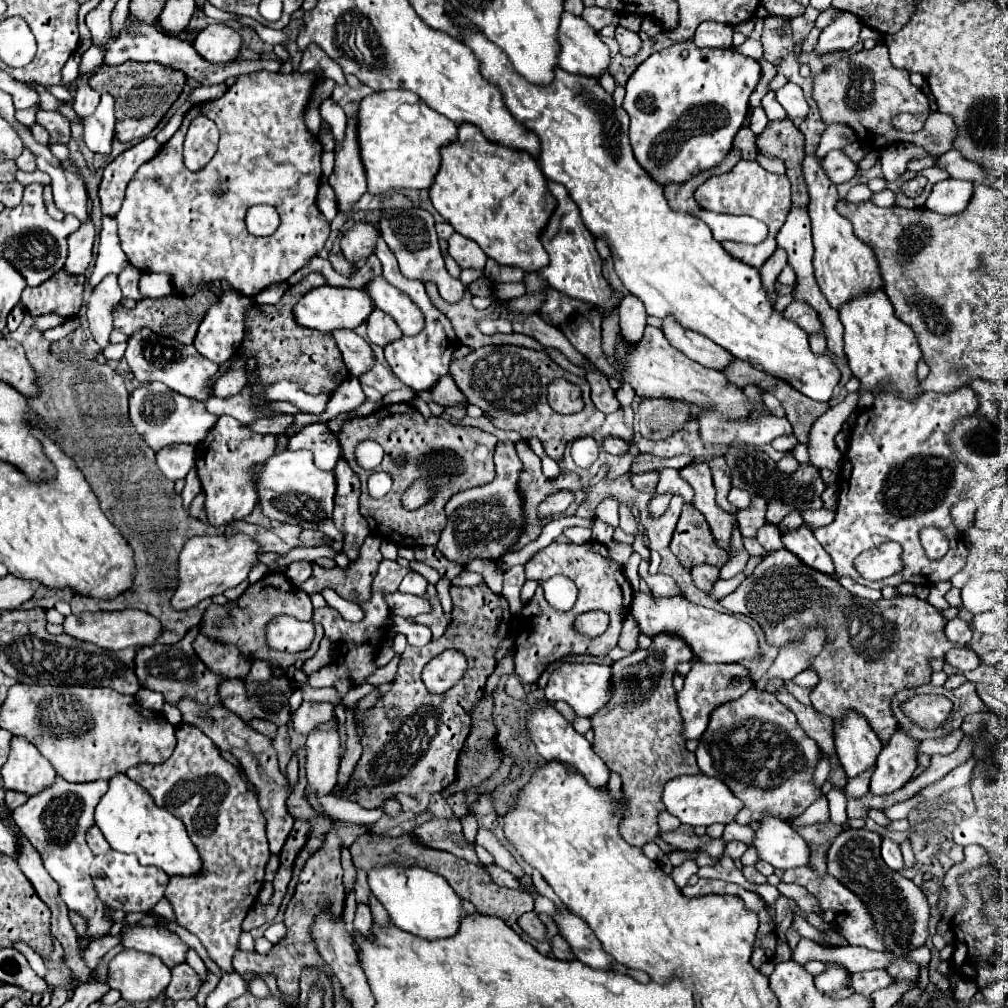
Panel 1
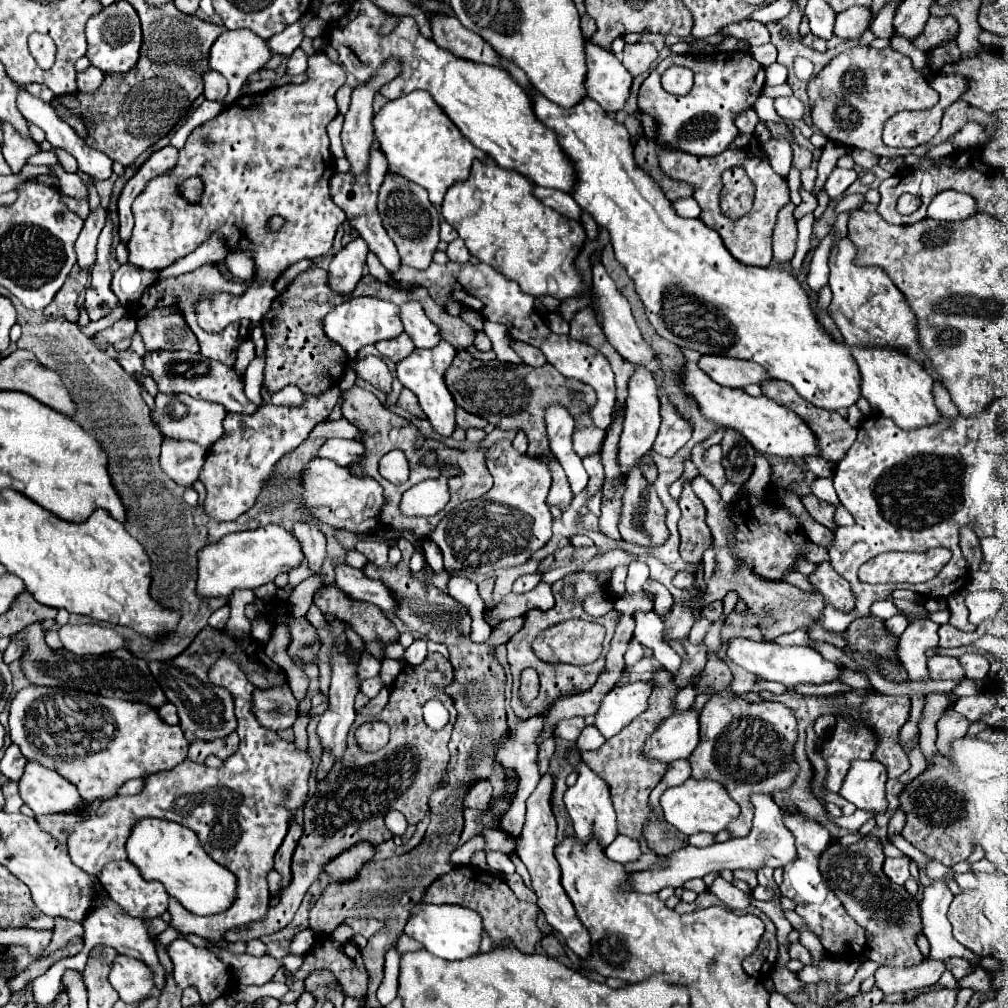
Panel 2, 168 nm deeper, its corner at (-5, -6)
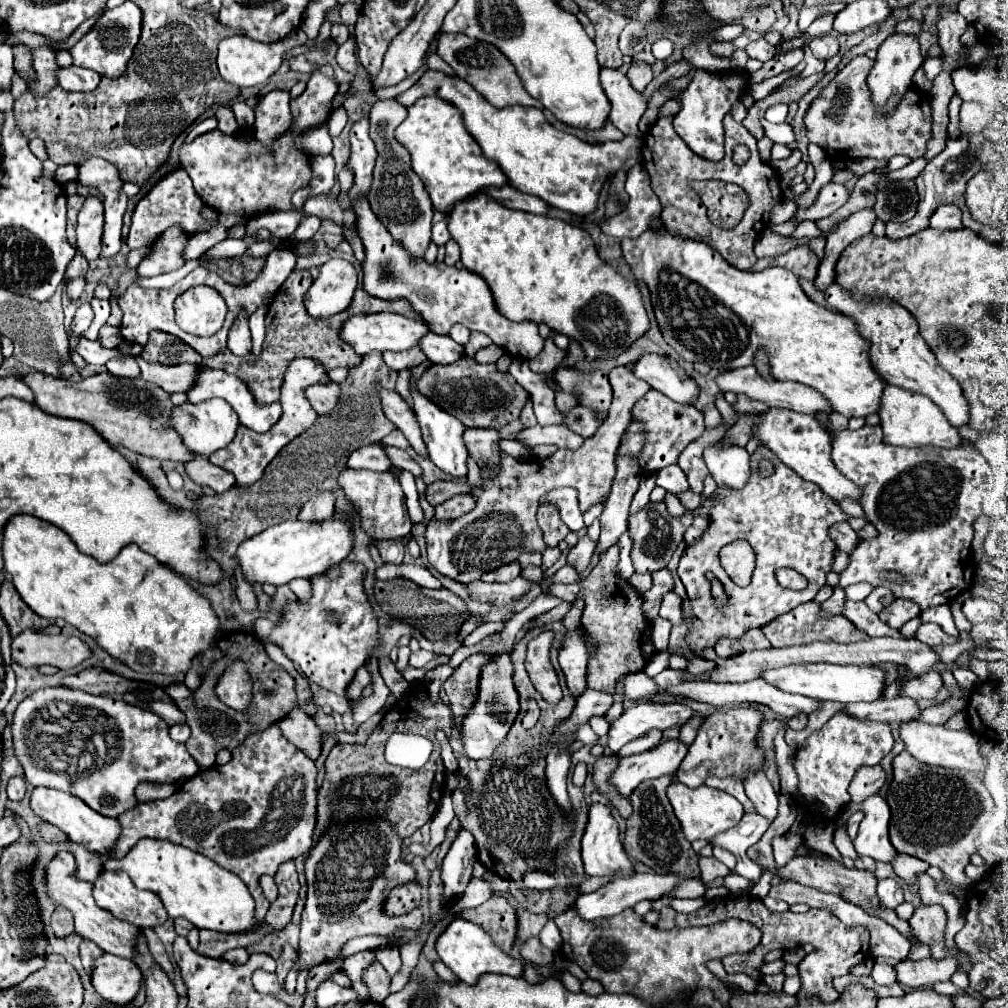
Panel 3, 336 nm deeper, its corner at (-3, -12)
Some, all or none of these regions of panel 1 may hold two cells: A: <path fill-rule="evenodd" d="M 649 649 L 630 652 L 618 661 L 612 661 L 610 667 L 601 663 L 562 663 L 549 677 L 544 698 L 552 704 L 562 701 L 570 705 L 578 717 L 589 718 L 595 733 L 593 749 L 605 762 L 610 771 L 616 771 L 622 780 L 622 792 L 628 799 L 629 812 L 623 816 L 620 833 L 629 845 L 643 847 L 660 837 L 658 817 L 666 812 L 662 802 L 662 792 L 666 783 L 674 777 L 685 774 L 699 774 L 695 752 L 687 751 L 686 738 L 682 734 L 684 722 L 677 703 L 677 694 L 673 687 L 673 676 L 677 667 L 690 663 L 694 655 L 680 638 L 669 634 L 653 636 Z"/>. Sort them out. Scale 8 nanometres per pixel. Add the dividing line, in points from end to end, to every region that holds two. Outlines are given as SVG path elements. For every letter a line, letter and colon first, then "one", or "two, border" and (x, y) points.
A: two, border (610, 667), (611, 684), (609, 686), (607, 702), (588, 717)

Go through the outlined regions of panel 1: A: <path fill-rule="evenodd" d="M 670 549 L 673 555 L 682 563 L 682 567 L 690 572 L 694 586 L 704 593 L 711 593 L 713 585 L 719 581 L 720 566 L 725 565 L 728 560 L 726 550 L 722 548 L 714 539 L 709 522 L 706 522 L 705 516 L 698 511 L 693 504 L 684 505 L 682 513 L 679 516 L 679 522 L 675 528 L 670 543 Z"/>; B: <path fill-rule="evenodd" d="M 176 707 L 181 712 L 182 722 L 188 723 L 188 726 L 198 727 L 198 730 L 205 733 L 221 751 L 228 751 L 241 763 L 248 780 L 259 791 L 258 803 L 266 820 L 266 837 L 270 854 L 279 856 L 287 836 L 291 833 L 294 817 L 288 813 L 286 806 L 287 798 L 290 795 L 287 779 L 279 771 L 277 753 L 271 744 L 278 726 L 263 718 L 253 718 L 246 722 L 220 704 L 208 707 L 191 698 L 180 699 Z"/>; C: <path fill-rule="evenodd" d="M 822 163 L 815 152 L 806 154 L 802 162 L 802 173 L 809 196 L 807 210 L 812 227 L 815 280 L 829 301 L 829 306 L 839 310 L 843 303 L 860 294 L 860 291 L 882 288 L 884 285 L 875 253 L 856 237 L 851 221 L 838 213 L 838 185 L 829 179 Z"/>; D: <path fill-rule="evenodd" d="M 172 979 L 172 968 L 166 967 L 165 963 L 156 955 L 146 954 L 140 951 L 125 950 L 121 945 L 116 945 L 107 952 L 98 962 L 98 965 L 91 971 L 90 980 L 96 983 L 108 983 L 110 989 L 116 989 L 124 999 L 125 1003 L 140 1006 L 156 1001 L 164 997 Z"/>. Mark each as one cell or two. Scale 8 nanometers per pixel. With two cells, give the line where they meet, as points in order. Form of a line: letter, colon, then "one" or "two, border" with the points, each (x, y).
A: two, border (718, 567), (709, 566), (703, 562), (698, 563), (690, 572)
B: two, border (248, 722), (255, 730), (272, 739)
C: one
D: two, border (124, 950), (121, 950), (107, 964), (107, 981)

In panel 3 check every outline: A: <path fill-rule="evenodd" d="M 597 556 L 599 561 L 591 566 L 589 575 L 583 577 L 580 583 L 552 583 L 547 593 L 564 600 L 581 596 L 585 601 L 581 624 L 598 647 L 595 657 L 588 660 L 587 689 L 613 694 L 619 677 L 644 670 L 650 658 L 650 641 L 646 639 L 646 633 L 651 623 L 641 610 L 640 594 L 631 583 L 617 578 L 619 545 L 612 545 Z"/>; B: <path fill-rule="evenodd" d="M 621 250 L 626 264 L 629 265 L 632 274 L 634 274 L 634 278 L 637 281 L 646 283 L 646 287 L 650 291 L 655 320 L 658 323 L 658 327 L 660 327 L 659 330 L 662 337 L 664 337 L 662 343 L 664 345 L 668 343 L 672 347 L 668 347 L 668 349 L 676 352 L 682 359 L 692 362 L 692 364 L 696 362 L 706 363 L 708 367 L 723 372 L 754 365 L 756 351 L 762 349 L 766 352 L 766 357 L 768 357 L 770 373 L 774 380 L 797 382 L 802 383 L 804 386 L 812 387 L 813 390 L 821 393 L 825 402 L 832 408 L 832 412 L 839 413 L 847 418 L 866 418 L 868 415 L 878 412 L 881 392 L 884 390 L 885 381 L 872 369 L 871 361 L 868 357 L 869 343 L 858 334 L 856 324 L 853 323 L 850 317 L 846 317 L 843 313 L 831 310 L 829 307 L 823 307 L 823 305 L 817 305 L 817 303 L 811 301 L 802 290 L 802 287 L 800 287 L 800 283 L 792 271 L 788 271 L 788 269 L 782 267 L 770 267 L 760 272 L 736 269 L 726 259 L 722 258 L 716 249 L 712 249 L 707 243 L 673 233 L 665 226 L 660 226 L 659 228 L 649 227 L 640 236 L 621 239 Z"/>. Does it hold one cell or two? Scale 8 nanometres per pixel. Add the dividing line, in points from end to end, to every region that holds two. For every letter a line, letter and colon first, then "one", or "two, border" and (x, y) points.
A: one
B: one

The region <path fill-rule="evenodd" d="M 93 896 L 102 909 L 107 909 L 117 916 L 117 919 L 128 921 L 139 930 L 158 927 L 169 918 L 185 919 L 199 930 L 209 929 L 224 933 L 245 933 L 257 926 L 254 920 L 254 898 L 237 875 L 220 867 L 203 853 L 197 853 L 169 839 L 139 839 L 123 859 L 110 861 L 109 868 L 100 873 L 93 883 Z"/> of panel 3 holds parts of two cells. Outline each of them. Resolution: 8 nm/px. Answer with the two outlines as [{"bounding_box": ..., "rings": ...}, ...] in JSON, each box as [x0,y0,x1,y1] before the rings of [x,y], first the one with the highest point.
[{"bounding_box":[109,839,257,933],"rings":[[[139,839],[123,859],[110,861],[109,869],[126,871],[138,889],[156,893],[173,920],[182,918],[199,930],[224,933],[245,933],[257,926],[254,898],[237,875],[220,867],[203,853],[169,839]]]},{"bounding_box":[93,869,169,930],"rings":[[[104,869],[93,883],[93,896],[96,904],[102,909],[107,909],[112,912],[112,915],[117,916],[117,919],[128,921],[139,930],[158,927],[169,919],[160,897],[153,891],[138,889],[122,869]]]}]

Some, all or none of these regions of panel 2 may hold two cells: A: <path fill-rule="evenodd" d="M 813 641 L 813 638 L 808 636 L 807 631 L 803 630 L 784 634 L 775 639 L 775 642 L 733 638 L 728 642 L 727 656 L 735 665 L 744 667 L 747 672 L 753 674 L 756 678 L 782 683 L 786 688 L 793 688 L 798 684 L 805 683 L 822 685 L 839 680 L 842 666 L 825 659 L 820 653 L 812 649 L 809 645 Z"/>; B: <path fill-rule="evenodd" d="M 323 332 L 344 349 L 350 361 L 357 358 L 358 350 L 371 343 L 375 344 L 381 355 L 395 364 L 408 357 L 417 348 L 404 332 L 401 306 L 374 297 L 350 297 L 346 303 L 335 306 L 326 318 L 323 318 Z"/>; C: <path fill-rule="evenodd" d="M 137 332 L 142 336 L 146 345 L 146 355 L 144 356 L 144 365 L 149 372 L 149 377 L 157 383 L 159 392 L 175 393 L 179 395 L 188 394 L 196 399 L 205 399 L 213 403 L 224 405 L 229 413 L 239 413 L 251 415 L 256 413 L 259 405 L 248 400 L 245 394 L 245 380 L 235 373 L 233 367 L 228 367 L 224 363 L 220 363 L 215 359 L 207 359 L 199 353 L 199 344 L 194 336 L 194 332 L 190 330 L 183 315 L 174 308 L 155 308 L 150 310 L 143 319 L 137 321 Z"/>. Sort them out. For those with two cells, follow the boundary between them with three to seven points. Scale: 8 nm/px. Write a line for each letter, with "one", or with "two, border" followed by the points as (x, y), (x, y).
A: two, border (775, 642), (786, 645), (799, 644), (808, 646)
B: two, border (403, 332), (393, 338), (379, 340), (374, 343)
C: two, border (147, 352), (151, 350), (178, 349), (198, 352)

